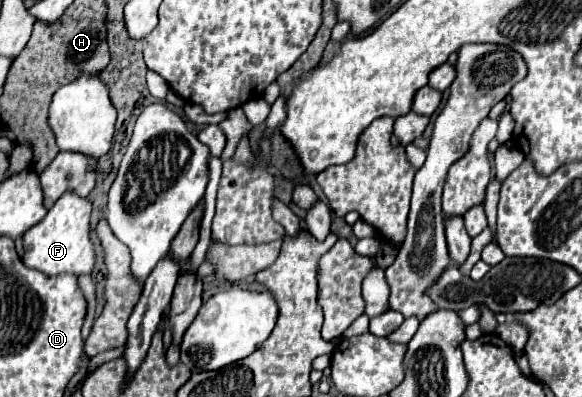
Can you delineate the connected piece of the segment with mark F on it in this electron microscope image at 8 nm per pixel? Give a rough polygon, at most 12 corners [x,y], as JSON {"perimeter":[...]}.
{"perimeter":[[66,191],[24,233],[24,265],[92,273],[92,201]]}

